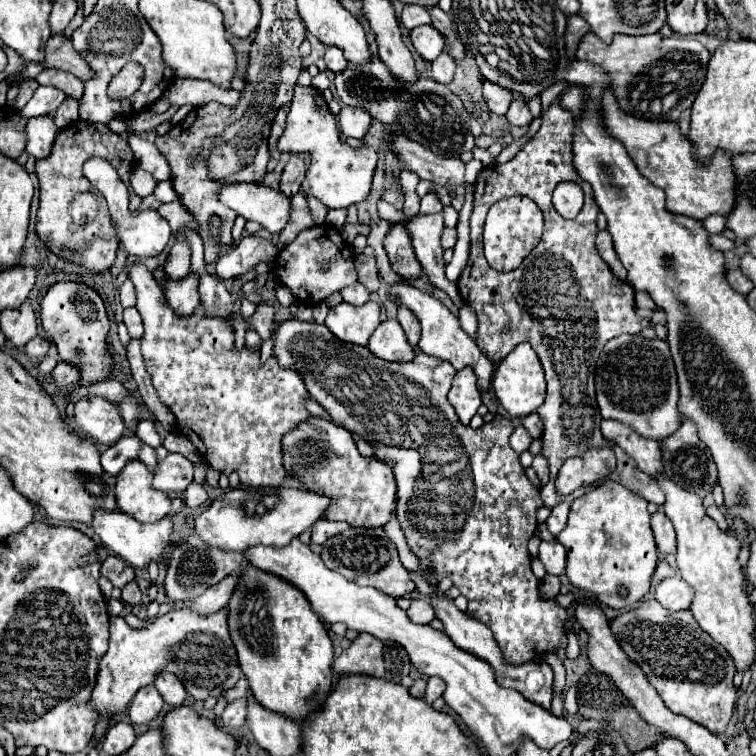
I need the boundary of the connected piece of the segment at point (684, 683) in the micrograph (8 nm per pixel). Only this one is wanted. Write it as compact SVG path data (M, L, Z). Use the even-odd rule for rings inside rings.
M650 599L638 609L614 617L610 629L622 651L630 661L640 665L646 679L672 713L690 717L716 735L726 731L736 705L736 687L732 681L736 665L730 653L698 627L690 611L672 613Z

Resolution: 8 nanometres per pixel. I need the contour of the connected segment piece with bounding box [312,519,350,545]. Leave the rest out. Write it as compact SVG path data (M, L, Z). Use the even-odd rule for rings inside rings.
M320 519L320 521L314 523L314 527L312 527L312 543L322 545L326 539L334 537L336 533L346 531L348 527L350 527L348 523L334 523L334 521L328 521L328 519Z

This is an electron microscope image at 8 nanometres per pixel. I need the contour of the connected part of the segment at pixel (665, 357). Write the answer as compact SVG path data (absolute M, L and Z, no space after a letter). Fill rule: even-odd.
M640 335L610 339L596 367L596 399L604 419L616 419L646 439L660 441L674 433L682 417L676 409L678 383L668 343L662 339L644 339Z

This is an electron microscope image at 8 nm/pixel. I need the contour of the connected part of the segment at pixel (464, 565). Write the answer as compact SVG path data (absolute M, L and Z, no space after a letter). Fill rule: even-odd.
M298 319L278 323L272 341L274 357L280 367L298 371L308 395L328 411L330 419L360 435L374 447L376 459L392 469L398 487L396 517L410 551L418 559L432 561L434 579L450 579L454 587L458 587L460 595L468 599L466 615L492 631L506 665L524 665L556 653L566 637L566 609L558 605L556 599L542 599L540 581L530 569L532 557L528 553L528 541L536 533L536 511L542 507L542 499L540 491L524 475L518 453L508 443L514 429L512 423L502 415L496 415L480 429L462 425L446 399L456 369L422 351L406 363L382 361L362 345L340 341L326 325Z

